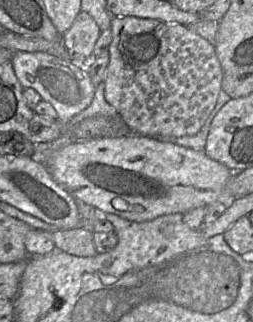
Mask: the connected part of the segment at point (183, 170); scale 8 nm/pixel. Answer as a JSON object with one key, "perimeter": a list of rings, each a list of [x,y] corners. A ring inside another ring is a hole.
{"perimeter":[[[142,135],[99,137],[72,142],[51,152],[48,158],[39,162],[45,165],[52,178],[67,189],[77,202],[135,222],[145,222],[173,213],[185,214],[197,207],[227,201],[225,186],[233,174],[225,165],[209,158],[203,151]]]}

